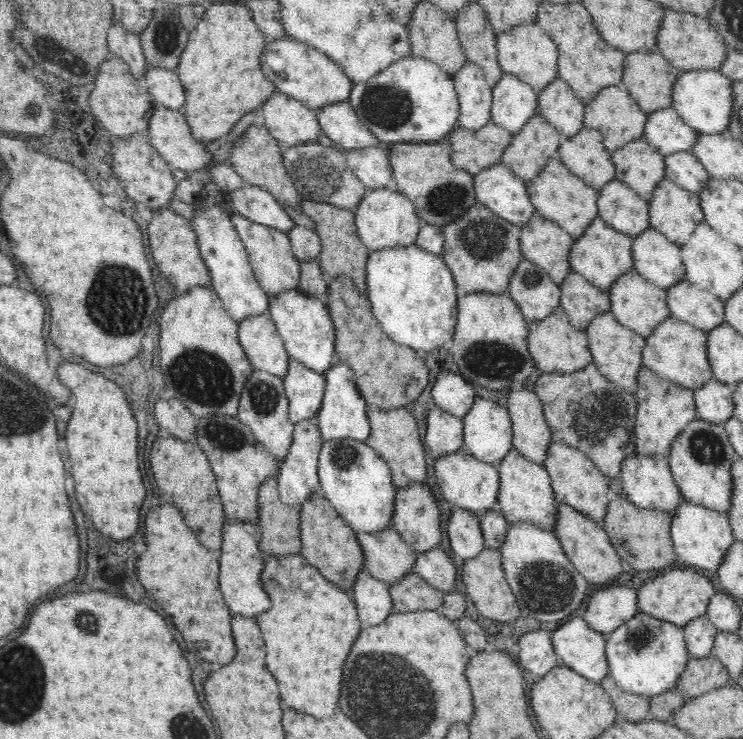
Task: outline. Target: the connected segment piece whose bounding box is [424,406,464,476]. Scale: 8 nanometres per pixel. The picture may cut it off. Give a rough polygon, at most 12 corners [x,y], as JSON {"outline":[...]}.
{"outline":[[432,408],[424,438],[428,474],[432,460],[463,450],[464,423]]}

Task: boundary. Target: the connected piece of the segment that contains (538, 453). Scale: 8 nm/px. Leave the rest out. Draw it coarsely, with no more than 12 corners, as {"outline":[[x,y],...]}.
{"outline":[[512,389],[513,448],[542,465],[554,438],[538,395]]}

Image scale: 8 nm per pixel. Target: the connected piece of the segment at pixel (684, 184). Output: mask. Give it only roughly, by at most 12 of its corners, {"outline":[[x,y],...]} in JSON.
{"outline":[[691,152],[663,159],[665,177],[698,194],[710,178]]}

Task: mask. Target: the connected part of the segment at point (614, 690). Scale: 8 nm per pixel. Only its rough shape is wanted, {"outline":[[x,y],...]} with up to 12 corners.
{"outline":[[609,674],[600,685],[620,719],[650,717],[651,697],[623,691]]}

